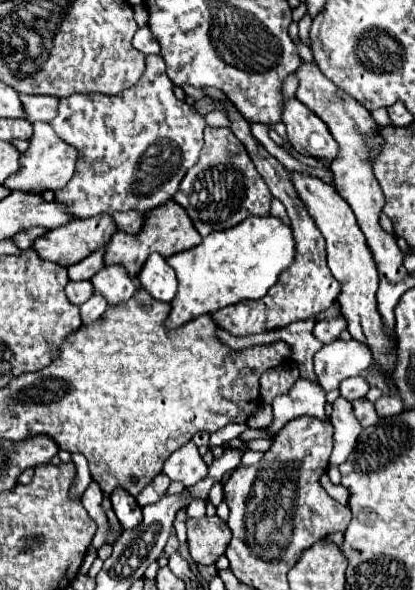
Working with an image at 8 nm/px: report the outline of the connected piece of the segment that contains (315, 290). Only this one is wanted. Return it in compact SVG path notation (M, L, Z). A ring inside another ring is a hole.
M204 97L204 99L200 99L200 101L194 103L194 109L200 115L206 115L212 109L222 109L222 111L228 113L230 123L232 123L230 129L234 131L234 135L248 149L248 153L250 153L250 157L252 157L258 173L268 183L272 195L284 203L286 213L288 213L288 217L292 221L292 235L294 235L294 241L296 241L294 263L280 273L280 277L278 277L276 285L272 287L272 291L268 291L268 295L262 299L262 305L260 305L260 299L256 303L236 303L236 307L224 307L224 311L212 313L212 321L220 329L224 329L224 331L240 337L240 335L252 335L252 333L264 333L264 331L272 331L272 329L282 329L282 327L286 327L286 325L290 325L294 321L304 321L304 319L316 317L320 311L328 309L336 301L336 297L340 293L340 285L336 283L336 279L332 277L332 273L326 267L326 259L324 259L324 237L318 233L318 227L316 227L316 223L312 223L312 217L308 215L306 205L302 203L302 199L298 197L296 189L292 187L292 175L290 175L290 171L286 171L258 143L258 139L250 133L248 121L238 115L238 111L236 111L236 107L232 107L232 103L218 103L218 101L214 101L214 105L212 105L210 101L212 101L210 97Z

